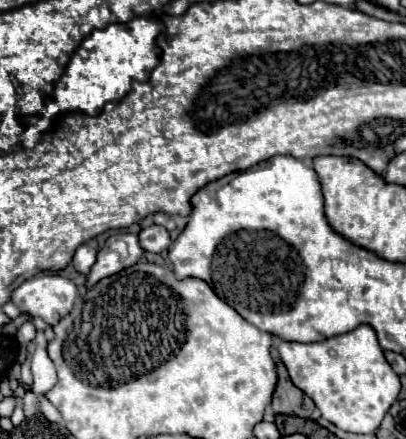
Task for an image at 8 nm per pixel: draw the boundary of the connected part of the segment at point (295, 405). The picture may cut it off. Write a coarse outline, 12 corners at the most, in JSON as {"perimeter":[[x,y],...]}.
{"perimeter":[[279,361],[277,363],[273,411],[311,417],[315,403],[299,391]]}

